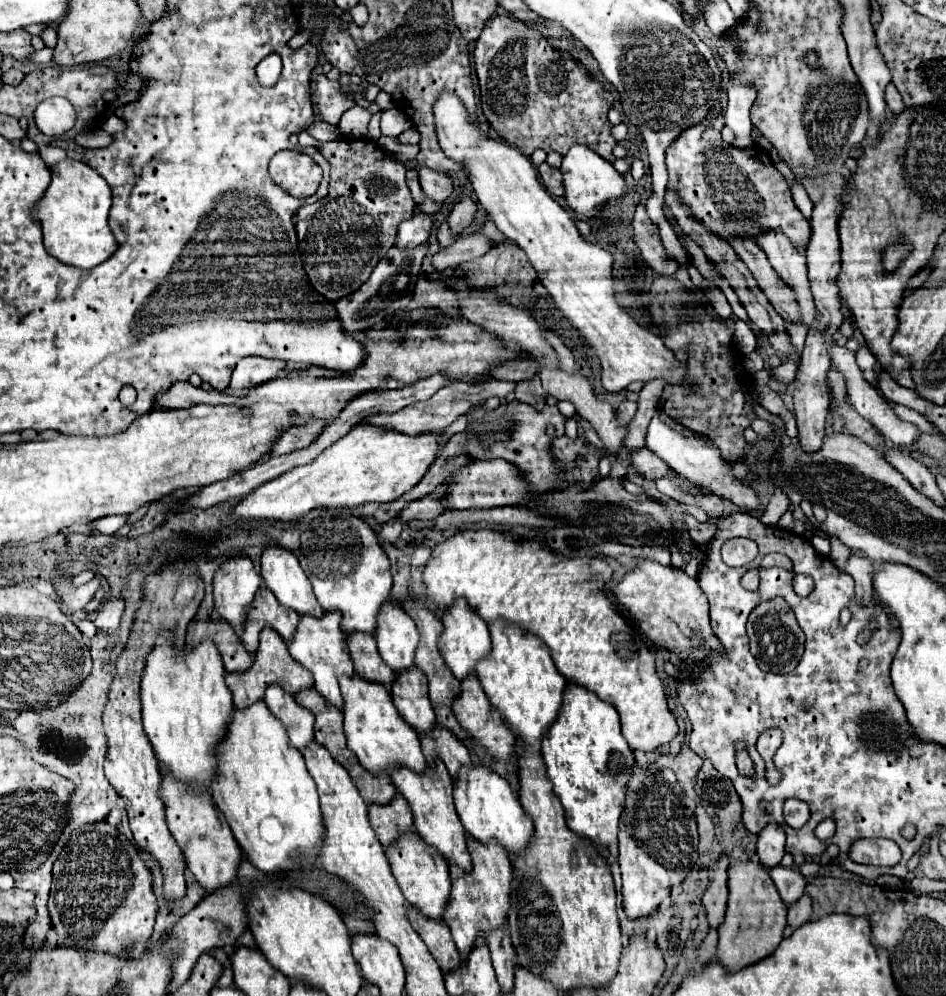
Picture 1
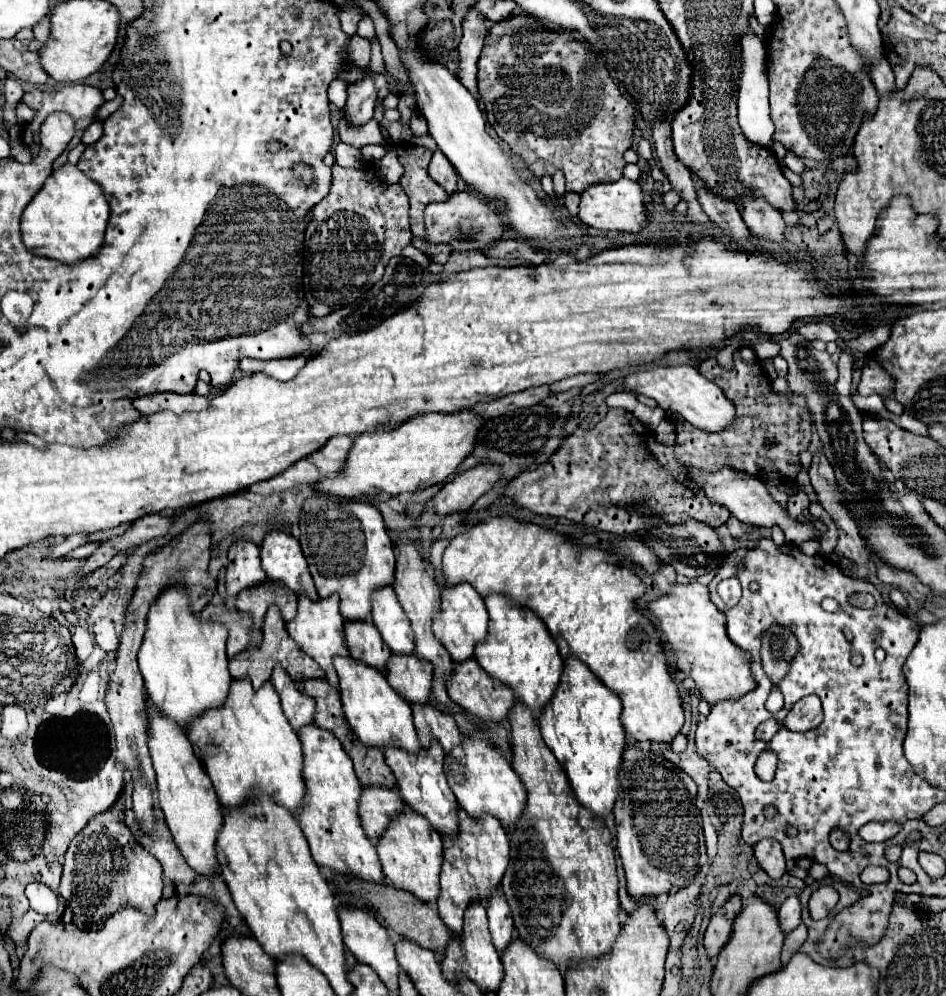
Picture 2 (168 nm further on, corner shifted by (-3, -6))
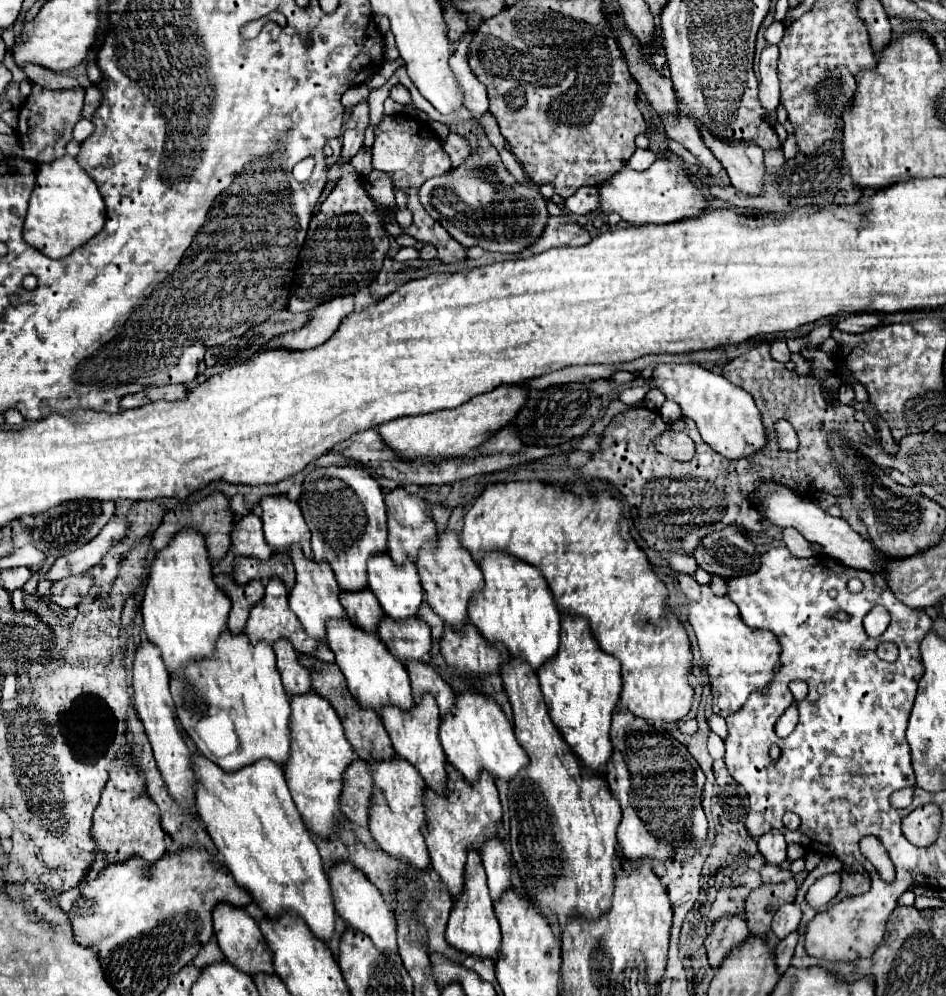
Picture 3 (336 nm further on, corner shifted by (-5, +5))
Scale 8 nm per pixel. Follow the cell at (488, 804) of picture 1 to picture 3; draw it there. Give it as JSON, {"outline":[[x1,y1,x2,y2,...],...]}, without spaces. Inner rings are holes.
{"outline":[[471,691,457,695,451,711,447,711,441,717,439,739,447,755,447,761,455,765,467,781,475,781,481,771,511,781,519,773,519,769,529,763,529,757,525,755,525,751,513,735,511,721,505,717,501,705,487,695]]}

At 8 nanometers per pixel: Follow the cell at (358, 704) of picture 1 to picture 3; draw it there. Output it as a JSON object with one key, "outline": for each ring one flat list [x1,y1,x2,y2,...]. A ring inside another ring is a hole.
{"outline":[[343,617,339,621,327,621,327,645,335,653,335,663,341,667,351,695,363,707,371,707,375,711,381,711,385,705,397,705,401,709,413,707,407,669,405,665,399,665,399,661,395,661,387,649,383,649,383,641,379,641,377,635,367,637,367,633,359,633,359,629,355,629,351,621]]}

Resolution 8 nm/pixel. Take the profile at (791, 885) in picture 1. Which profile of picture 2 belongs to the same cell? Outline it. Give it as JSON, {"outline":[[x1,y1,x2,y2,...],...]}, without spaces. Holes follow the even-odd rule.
{"outline":[[789,896,781,906,779,906,779,922,783,932,791,932,801,924,801,902,799,896]]}

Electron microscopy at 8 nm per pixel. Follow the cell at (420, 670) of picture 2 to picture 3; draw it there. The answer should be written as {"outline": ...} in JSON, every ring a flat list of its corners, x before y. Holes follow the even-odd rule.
{"outline":[[411,617,411,621,379,621,379,637,387,649,403,663,425,661,431,649,429,625,421,617]]}

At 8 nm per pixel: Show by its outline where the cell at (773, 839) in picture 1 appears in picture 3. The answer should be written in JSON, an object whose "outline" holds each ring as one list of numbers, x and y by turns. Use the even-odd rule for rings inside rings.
{"outline":[[775,829,767,831,765,835,759,837,757,845,759,845,759,851,765,857,765,861,771,865,781,865,787,859,787,851,785,851,787,843,785,843,785,837,781,831,775,831]]}

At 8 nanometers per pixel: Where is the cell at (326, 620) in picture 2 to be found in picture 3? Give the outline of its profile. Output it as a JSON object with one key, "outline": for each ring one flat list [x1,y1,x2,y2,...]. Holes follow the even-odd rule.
{"outline":[[291,549,291,557,293,557,293,565,297,571,297,579,293,589,289,591,289,607,291,611,299,617,303,629,307,631,309,637,317,639,317,641,325,641,325,623,331,617,345,617,345,609,339,603,339,585,335,581,333,569,327,563,317,563,313,559,303,557,301,549]]}

